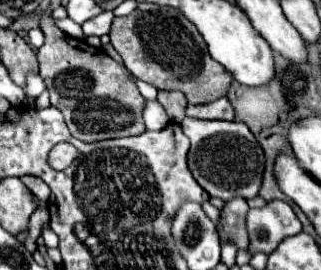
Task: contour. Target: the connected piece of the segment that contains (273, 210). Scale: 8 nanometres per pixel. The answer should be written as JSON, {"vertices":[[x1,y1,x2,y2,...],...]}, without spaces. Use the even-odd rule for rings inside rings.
{"vertices":[[283,200,267,202,263,208,251,208,247,214,247,234,251,244,247,252,271,254,287,236,299,234,301,222,293,208]]}

